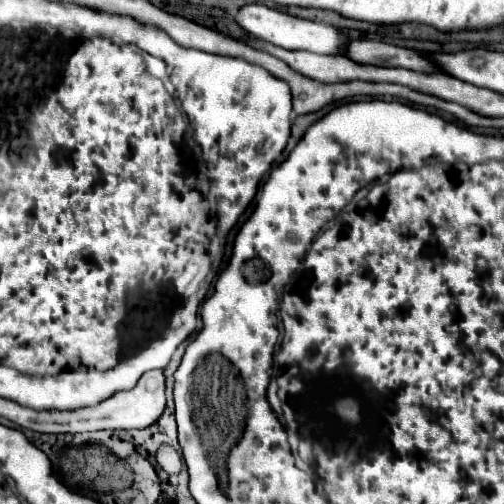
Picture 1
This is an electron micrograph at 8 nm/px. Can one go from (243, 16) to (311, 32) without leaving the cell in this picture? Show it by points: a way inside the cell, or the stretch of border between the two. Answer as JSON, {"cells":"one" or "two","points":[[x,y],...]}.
{"cells":"one","points":[[246,19]]}

